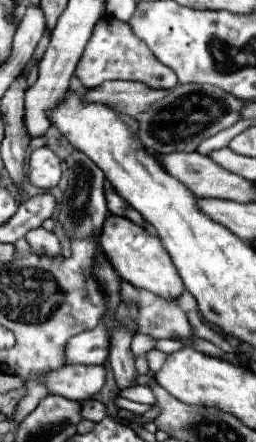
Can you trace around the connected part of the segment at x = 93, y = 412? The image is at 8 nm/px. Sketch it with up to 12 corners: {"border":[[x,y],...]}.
{"border":[[89,399],[83,403],[83,417],[99,423],[107,417],[103,401]]}

